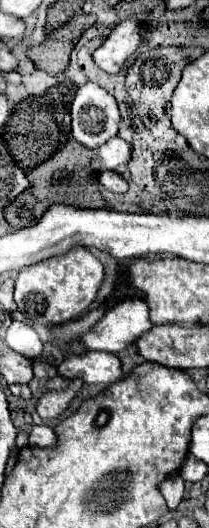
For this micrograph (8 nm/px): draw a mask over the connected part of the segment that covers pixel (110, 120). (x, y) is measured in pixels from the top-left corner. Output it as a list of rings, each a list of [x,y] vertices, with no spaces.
[[[94,82],[78,88],[70,114],[72,136],[86,148],[100,148],[118,134],[118,104],[112,94]]]

